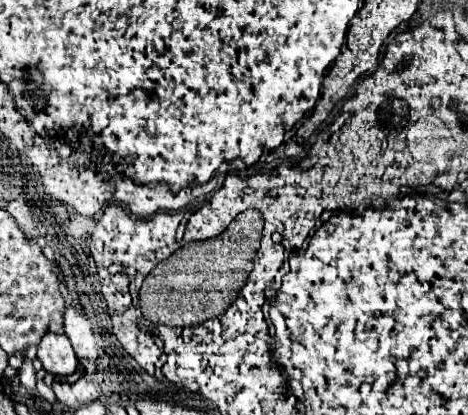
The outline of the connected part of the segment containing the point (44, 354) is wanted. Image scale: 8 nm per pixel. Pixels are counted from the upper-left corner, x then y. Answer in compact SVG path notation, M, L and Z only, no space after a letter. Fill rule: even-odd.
M46 332L38 344L38 360L42 362L44 370L54 376L70 376L78 364L70 340L56 332Z

